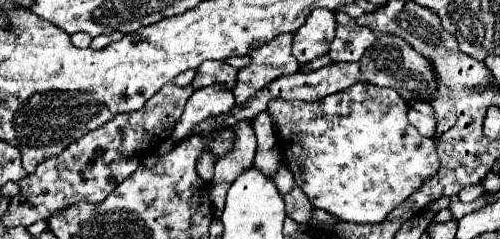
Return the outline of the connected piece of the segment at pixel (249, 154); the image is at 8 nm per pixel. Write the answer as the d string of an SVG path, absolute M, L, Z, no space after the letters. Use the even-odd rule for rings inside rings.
M241 121L235 125L235 147L229 155L225 155L223 159L217 161L215 165L215 177L211 181L213 187L217 189L209 189L209 197L211 203L215 205L217 211L213 211L213 217L219 219L223 213L223 205L225 205L225 193L229 189L229 185L253 165L255 159L255 149L257 149L257 139L251 127L251 121Z

